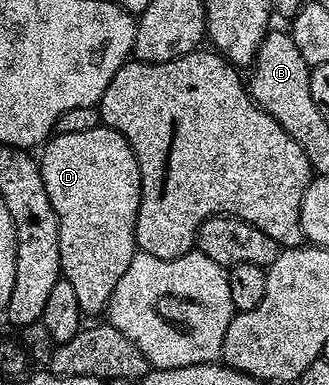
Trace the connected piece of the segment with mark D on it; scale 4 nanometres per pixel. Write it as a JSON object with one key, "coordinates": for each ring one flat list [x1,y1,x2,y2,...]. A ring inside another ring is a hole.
{"coordinates":[[103,124,90,128,90,132,70,132,69,134,56,134,49,137,48,141,43,143,40,152,38,161,40,163,42,184,46,184,46,196,50,196,50,204,54,208,58,220,58,252,60,253,61,275,73,286,74,292,78,296,81,315,103,315,107,311,108,301,114,292,114,288,118,288,118,280,122,280,126,268,130,268,130,260,138,252,136,245,136,217,140,207,140,169,138,168,138,160,134,156,128,141,116,130,112,130,109,126]]}

